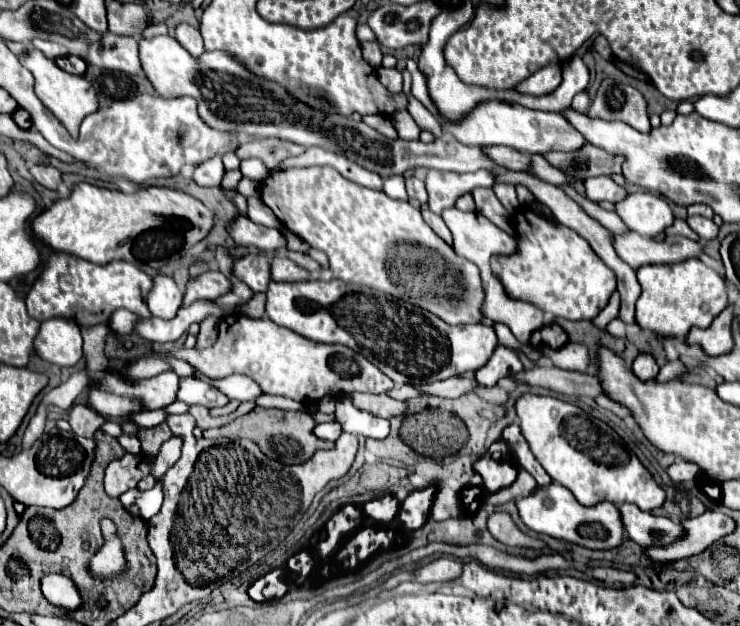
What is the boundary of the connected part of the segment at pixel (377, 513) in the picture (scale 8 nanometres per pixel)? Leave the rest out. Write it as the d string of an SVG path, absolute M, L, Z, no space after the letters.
M386 494L382 498L374 498L366 504L362 504L362 512L380 524L390 524L398 512L398 500L390 494Z

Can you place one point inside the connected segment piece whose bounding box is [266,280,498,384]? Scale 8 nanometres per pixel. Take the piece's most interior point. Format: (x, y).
(411, 346)

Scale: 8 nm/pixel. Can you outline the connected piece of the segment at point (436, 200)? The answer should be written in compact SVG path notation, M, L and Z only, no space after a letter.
M428 170L426 174L426 190L428 190L428 206L434 214L441 215L442 211L446 208L453 207L456 200L466 194L466 192L472 192L474 188L478 187L493 187L496 178L492 176L492 172L488 170L476 170L476 172L470 172L470 174L452 174L452 172L432 172Z

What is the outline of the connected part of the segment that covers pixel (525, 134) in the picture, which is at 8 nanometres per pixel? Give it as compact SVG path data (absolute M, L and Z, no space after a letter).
M408 60L408 70L412 74L412 94L442 122L442 130L454 134L456 140L460 140L462 144L468 146L484 146L484 144L504 144L510 148L516 148L520 152L530 152L530 154L544 154L550 150L576 150L580 148L580 144L584 144L586 140L580 136L580 132L576 132L568 120L564 120L564 116L556 114L556 112L540 112L540 110L530 110L524 108L520 104L514 102L498 102L498 100L484 100L480 104L474 106L472 112L468 112L464 116L464 120L456 120L456 122L448 122L440 116L438 108L434 106L430 94L428 94L428 84L426 84L426 76L418 70L414 60Z

